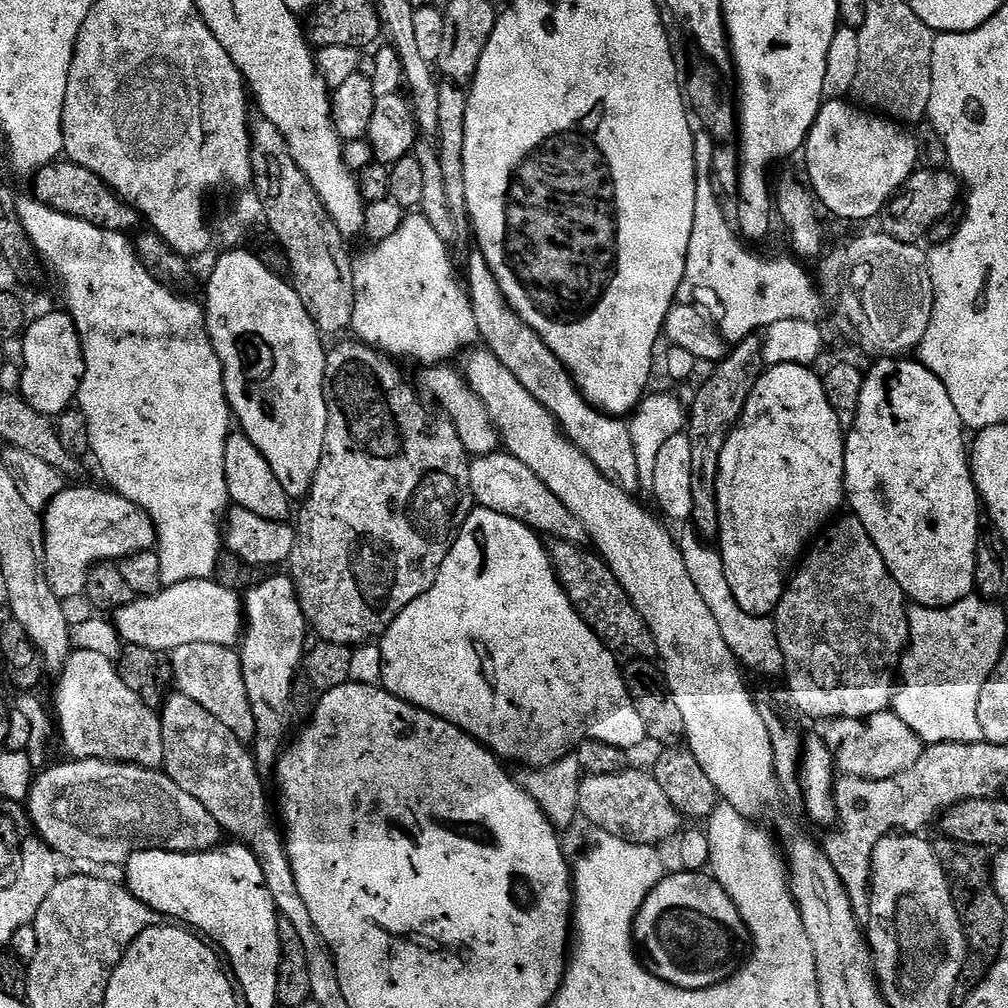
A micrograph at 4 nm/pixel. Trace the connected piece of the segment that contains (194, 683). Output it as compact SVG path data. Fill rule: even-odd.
M190 642L190 646L178 646L174 649L170 653L170 659L174 684L181 694L198 702L198 706L202 706L202 710L206 710L206 714L214 714L214 718L218 718L218 722L222 722L222 726L226 726L226 730L230 730L239 740L255 741L256 723L246 690L246 678L242 674L240 653L235 647L214 646L210 642Z

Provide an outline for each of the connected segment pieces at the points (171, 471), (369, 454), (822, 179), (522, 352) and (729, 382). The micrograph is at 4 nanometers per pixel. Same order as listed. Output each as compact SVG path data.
M34 198L17 199L16 209L20 215L22 226L26 230L28 240L36 248L39 259L44 260L52 267L54 275L60 279L64 287L64 304L82 342L84 351L84 381L80 384L78 407L86 418L86 426L90 434L91 455L96 455L100 468L104 471L107 487L124 496L130 502L134 502L150 518L156 527L158 551L162 562L162 582L165 586L178 582L190 582L191 580L211 580L216 575L218 558L222 554L222 521L230 507L228 487L226 486L226 442L230 435L230 429L234 424L231 408L228 407L226 398L226 386L224 385L224 367L214 350L212 340L208 336L208 323L204 321L204 310L199 303L192 300L183 300L175 296L173 289L167 284L155 280L151 272L136 257L133 241L123 232L111 232L110 230L98 230L98 226L90 226L90 222L82 222L73 216L62 214Z
M359 342L336 344L333 348L331 345L326 352L326 370L324 371L324 397L328 411L326 442L324 443L322 462L318 462L318 470L314 474L312 489L308 491L302 501L304 509L300 512L300 524L295 525L296 541L290 561L290 567L292 567L290 575L296 587L296 597L300 599L304 619L308 621L311 631L317 632L323 643L347 644L349 646L367 644L383 637L385 630L394 622L394 618L398 618L398 614L402 614L402 610L406 610L406 606L410 606L410 602L414 602L419 596L426 594L426 590L430 590L430 586L434 586L434 582L438 578L438 570L442 566L442 562L446 562L446 554L452 549L456 535L462 530L466 518L474 511L470 470L468 469L470 457L462 444L458 444L454 440L454 434L452 434L452 448L434 444L434 438L430 438L430 436L414 434L410 446L414 446L414 452L418 452L422 458L414 458L414 460L410 458L410 466L394 464L396 458L400 460L400 456L404 456L406 442L408 442L394 412L404 412L406 404L402 402L402 396L398 396L398 392L386 380L382 380L368 364L364 364L364 362L356 364L356 356L360 356Z
M847 99L828 100L820 105L820 113L817 114L802 149L804 164L808 167L807 183L823 211L825 208L826 211L833 212L840 220L875 221L884 207L892 201L892 197L911 178L912 173L917 171L916 159L920 152L916 149L915 138L908 133L911 131L883 115L873 114L855 103L848 103Z
M479 250L472 252L468 260L466 291L471 298L474 320L478 323L481 341L487 351L492 352L514 374L518 382L555 417L568 440L594 462L604 477L609 478L610 482L614 482L624 492L637 493L641 489L638 462L628 424L623 419L609 416L588 403L561 360L525 326L520 316L509 306L485 256Z
M753 334L751 336L743 337L743 339L741 339L739 342L741 344L738 345L737 348L733 347L731 351L729 351L728 355L725 356L723 360L719 361L719 363L717 363L715 367L713 367L716 369L713 370L712 377L710 377L709 380L706 381L705 384L697 390L696 397L694 397L692 400L692 408L690 404L690 415L687 417L686 420L686 434L690 438L690 451L692 451L692 473L694 473L694 475L690 477L692 492L694 493L694 510L692 511L692 518L690 523L693 525L693 527L696 528L700 536L704 538L710 538L708 536L715 537L720 531L720 519L718 518L718 502L716 501L716 490L718 488L718 466L720 465L720 459L722 458L722 450L726 446L728 435L732 433L732 428L735 424L737 424L737 422L740 421L742 410L746 406L746 402L750 398L750 394L754 390L754 386L758 382L758 378L766 370L766 365L764 363L764 346L761 337L759 335Z

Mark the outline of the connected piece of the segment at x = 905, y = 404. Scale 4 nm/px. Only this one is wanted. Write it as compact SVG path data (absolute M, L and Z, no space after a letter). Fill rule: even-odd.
M880 358L876 365L872 369L867 369L864 385L862 386L862 394L860 395L860 401L858 402L858 410L856 416L852 420L850 427L846 432L846 439L844 442L844 494L846 497L846 504L849 508L851 515L859 518L862 522L862 526L866 526L866 534L870 534L870 538L874 542L874 546L878 546L878 554L882 554L882 562L886 562L886 566L890 570L890 574L894 578L894 582L898 582L898 586L904 591L905 597L913 605L921 608L945 608L950 606L954 602L958 602L962 598L973 595L976 586L976 551L978 550L978 542L982 538L982 532L980 532L980 516L982 520L982 501L980 499L980 493L976 490L976 483L972 480L972 465L970 463L970 448L966 443L964 444L964 435L966 435L966 429L962 418L958 418L958 410L954 410L954 402L950 402L950 394L946 394L946 386L942 386L942 382L934 374L930 374L930 370L926 370L924 365L917 362L912 358Z

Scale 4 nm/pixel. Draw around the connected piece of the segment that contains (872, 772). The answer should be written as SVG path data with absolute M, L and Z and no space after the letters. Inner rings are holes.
M891 710L879 712L865 720L823 720L817 723L816 728L817 736L826 742L827 748L831 750L837 769L844 776L863 780L881 781L910 770L918 762L926 747L914 730L906 726Z

